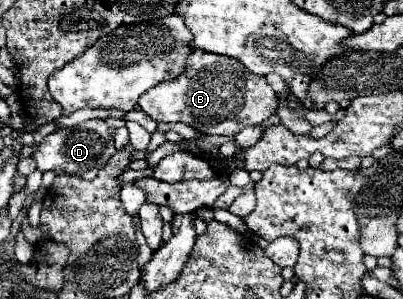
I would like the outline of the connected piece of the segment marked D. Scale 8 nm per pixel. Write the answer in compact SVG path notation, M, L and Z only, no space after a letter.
M91 119L91 121L85 121L85 123L81 123L77 127L71 127L71 129L57 129L51 135L47 135L43 139L43 143L33 153L39 171L53 171L57 175L75 173L83 179L95 177L95 173L113 155L115 155L113 129L101 119Z

